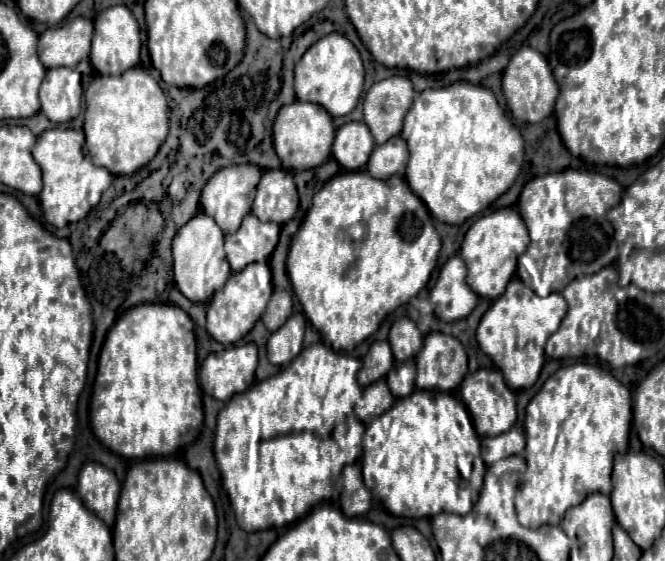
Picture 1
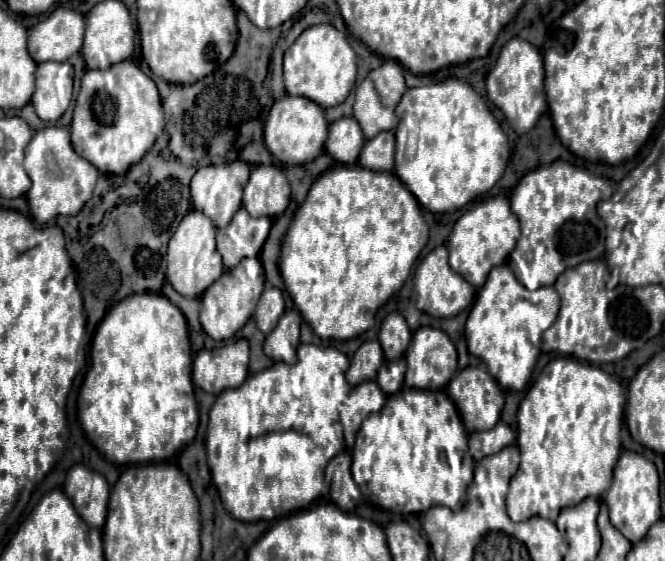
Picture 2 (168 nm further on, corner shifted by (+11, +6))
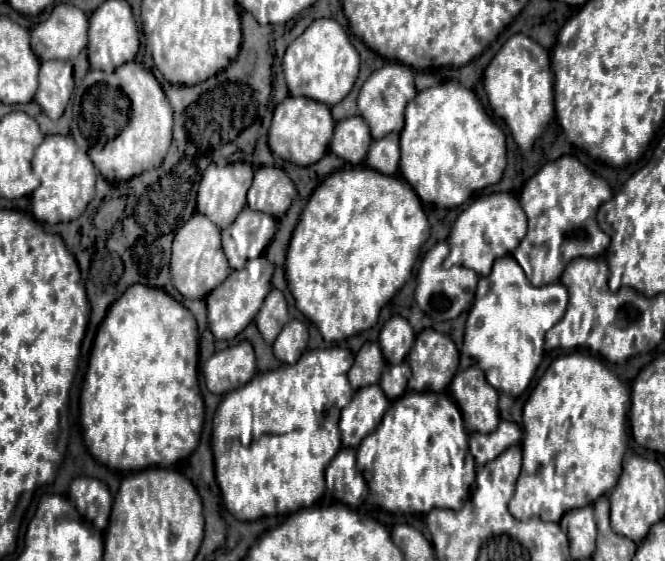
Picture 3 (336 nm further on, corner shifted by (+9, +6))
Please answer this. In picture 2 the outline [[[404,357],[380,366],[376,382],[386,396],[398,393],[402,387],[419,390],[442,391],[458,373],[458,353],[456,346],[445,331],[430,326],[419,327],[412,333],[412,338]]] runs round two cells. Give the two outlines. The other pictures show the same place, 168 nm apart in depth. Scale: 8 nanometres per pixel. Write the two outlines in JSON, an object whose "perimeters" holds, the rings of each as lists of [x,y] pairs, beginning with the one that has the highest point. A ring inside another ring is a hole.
{"perimeters":[[[[430,326],[419,327],[412,333],[412,338],[404,354],[406,374],[404,387],[419,390],[442,391],[458,373],[458,353],[456,346],[445,331]]],[[[404,357],[397,361],[387,362],[380,366],[376,382],[386,396],[398,393],[404,387],[404,377],[406,374],[406,363]]]]}

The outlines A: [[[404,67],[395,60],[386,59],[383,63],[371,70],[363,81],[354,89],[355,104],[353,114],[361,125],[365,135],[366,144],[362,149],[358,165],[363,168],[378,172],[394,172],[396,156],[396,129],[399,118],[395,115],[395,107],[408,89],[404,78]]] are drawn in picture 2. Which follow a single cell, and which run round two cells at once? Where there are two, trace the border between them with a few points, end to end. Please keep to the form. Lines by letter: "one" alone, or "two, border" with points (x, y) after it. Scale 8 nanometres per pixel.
A: two, border (394, 130), (380, 131), (366, 140)

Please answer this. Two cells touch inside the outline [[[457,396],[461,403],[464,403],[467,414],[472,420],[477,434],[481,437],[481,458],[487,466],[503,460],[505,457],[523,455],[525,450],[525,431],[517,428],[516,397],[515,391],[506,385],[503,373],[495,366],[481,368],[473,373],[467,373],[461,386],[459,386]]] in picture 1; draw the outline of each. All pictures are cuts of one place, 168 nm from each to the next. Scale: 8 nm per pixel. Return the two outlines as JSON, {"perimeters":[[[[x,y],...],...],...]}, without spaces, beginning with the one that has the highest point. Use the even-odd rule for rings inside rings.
{"perimeters":[[[[495,366],[480,367],[476,372],[467,373],[459,386],[457,396],[461,403],[464,403],[467,414],[480,437],[499,436],[500,433],[515,427],[515,422],[517,422],[515,391],[506,385],[503,373]]],[[[512,427],[499,436],[481,437],[481,458],[487,466],[503,460],[505,457],[523,455],[525,450],[524,429]]]]}

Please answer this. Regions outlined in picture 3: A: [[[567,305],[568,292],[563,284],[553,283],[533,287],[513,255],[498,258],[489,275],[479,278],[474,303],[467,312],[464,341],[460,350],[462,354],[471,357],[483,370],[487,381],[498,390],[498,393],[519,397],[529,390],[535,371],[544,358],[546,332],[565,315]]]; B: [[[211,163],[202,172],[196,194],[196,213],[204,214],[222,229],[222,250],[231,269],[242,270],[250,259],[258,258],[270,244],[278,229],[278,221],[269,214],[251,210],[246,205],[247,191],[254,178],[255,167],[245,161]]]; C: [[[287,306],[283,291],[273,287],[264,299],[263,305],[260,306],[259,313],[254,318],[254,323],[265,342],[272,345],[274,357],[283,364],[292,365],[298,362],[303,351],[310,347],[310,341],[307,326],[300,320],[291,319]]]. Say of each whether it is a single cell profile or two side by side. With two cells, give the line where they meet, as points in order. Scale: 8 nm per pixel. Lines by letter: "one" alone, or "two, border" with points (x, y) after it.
A: one
B: two, border (246, 206), (236, 215), (231, 223), (222, 229)
C: two, border (290, 318), (278, 332), (272, 341), (272, 345)

